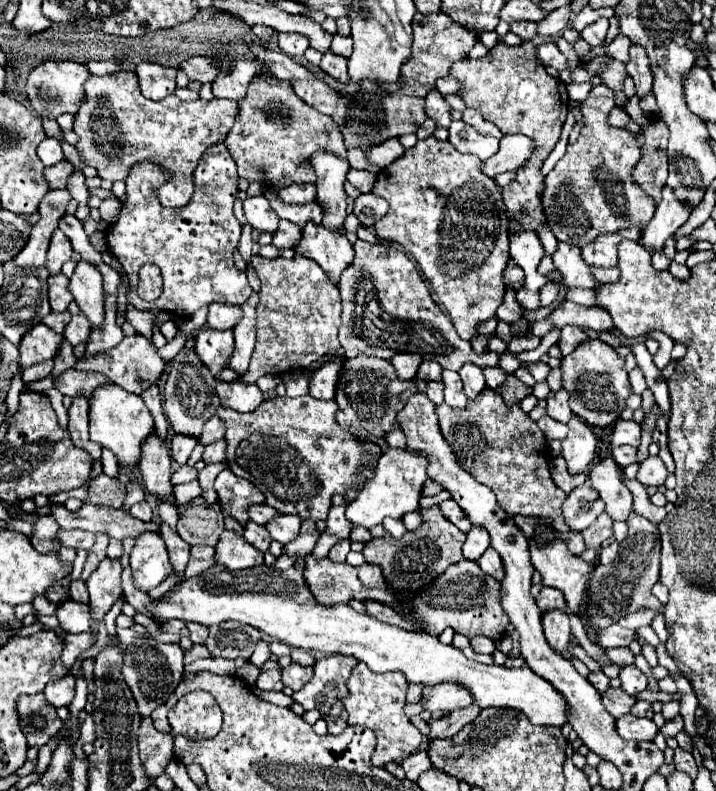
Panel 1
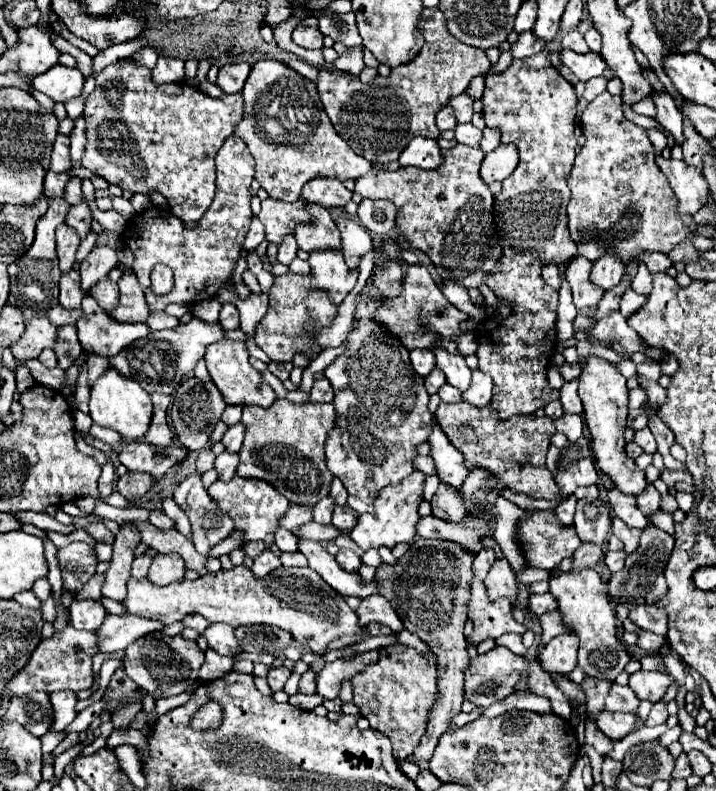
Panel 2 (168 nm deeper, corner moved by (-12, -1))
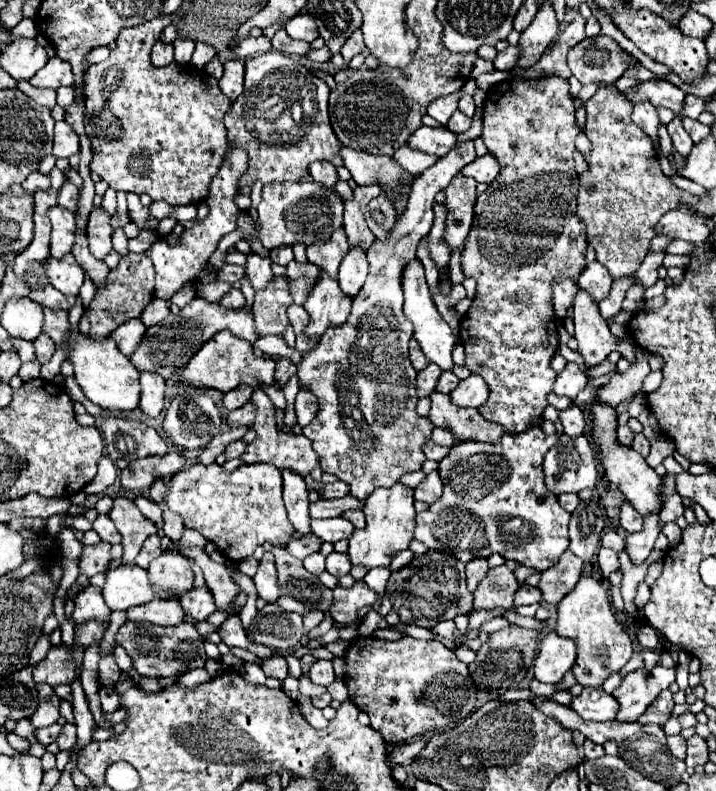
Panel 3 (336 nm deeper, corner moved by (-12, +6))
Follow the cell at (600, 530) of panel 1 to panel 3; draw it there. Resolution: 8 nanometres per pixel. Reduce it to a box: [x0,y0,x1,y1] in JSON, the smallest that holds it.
[539,550,583,606]

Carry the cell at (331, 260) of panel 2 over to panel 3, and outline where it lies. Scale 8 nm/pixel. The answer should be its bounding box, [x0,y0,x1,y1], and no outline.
[305,270,353,336]

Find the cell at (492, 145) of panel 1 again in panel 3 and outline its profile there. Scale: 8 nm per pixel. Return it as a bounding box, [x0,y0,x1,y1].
[447,110,471,132]

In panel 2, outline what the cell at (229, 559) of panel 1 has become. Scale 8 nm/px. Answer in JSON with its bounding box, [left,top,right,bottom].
[251,549,281,579]

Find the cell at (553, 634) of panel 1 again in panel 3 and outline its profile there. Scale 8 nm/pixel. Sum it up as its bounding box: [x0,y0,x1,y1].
[533,632,577,684]

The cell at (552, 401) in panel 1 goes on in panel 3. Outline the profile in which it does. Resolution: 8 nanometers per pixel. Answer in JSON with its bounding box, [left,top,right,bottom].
[553,362,587,400]

